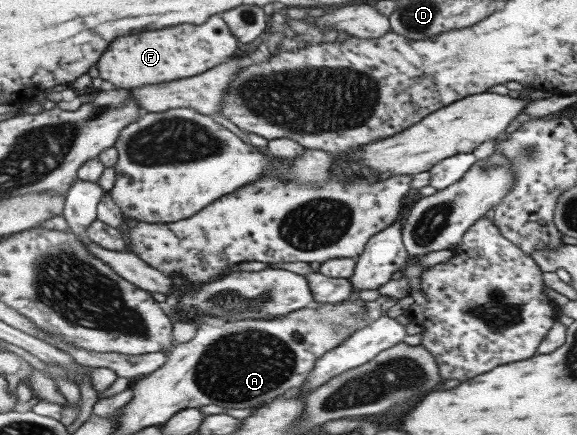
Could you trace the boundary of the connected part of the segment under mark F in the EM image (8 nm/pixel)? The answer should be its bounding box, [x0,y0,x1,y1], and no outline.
[97,16,237,88]

